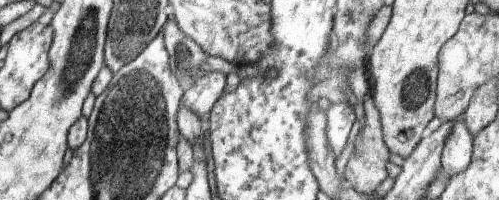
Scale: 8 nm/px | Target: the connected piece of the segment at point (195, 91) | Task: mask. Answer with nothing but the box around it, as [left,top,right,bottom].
[181,72,226,119]

